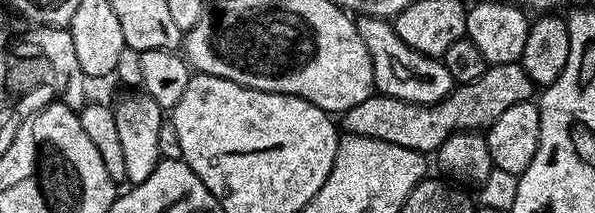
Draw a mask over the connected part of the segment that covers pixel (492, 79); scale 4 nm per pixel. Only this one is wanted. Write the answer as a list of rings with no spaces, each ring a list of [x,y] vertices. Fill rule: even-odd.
[[[519,62],[493,64],[482,78],[456,84],[439,104],[411,104],[402,98],[373,94],[366,102],[358,102],[358,106],[350,106],[350,110],[342,113],[342,128],[349,136],[378,138],[382,142],[394,142],[394,146],[406,146],[406,150],[432,154],[454,134],[487,130],[510,106],[533,99],[532,91],[533,82]]]

